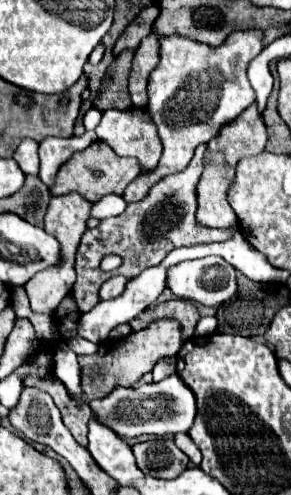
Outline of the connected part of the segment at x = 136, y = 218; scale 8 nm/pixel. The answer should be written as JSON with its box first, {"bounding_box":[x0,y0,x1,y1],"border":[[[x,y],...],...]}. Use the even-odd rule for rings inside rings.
{"bounding_box":[72,144,238,312],"border":[[[200,144],[196,148],[196,154],[186,170],[174,176],[166,176],[156,186],[152,186],[152,190],[144,200],[136,204],[128,204],[128,208],[120,216],[104,218],[98,228],[92,228],[82,236],[82,242],[76,252],[78,278],[72,288],[72,296],[82,312],[92,310],[100,302],[98,290],[110,278],[110,274],[124,274],[126,278],[134,278],[144,268],[160,264],[166,258],[166,254],[178,246],[192,246],[198,242],[202,244],[226,242],[238,232],[238,228],[228,228],[228,230],[206,228],[206,226],[200,226],[196,220],[196,184],[204,170],[202,158],[204,158],[206,146],[208,144]],[[106,254],[118,254],[122,258],[122,264],[114,272],[104,272],[100,268],[100,262]]]}

